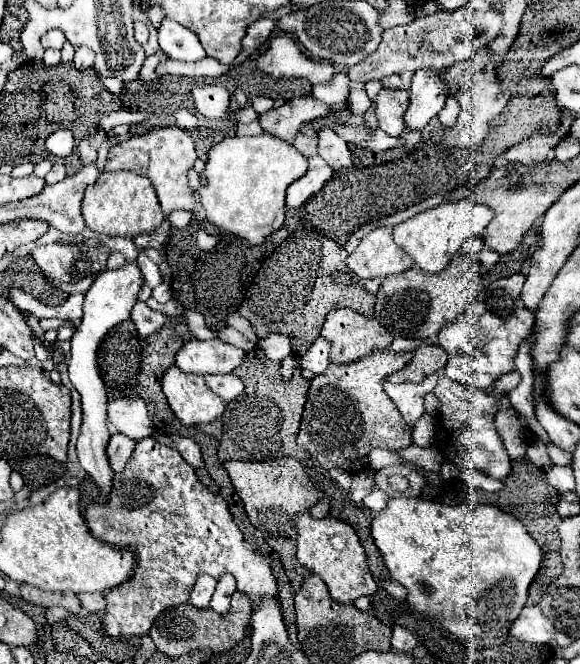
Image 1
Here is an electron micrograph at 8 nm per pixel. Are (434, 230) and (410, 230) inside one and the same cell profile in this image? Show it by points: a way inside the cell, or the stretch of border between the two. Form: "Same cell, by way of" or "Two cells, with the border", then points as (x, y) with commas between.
Same cell, by way of (422, 227)

